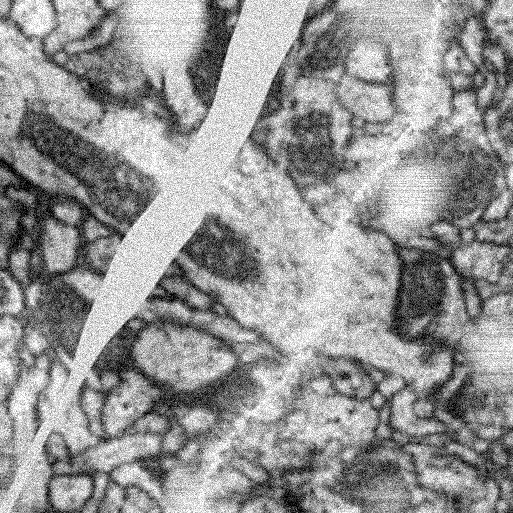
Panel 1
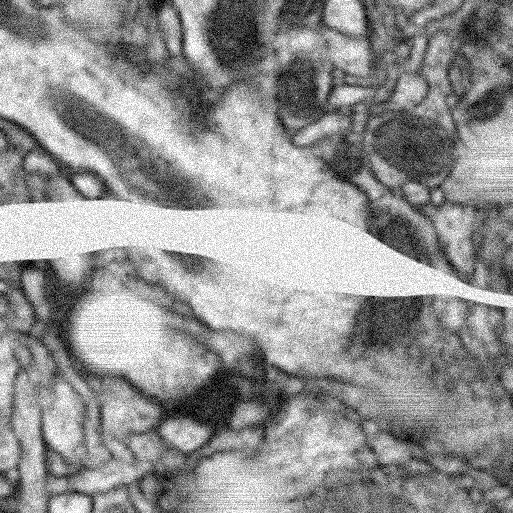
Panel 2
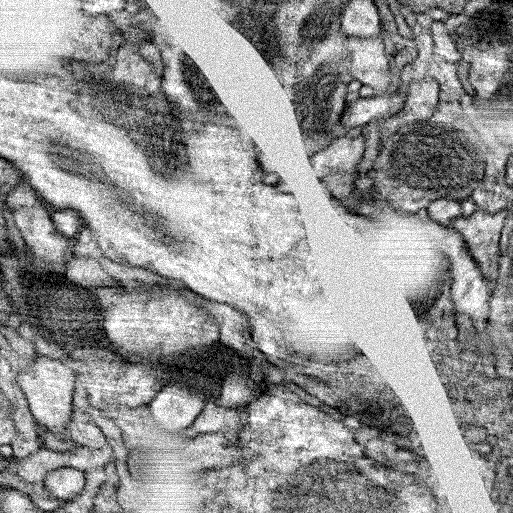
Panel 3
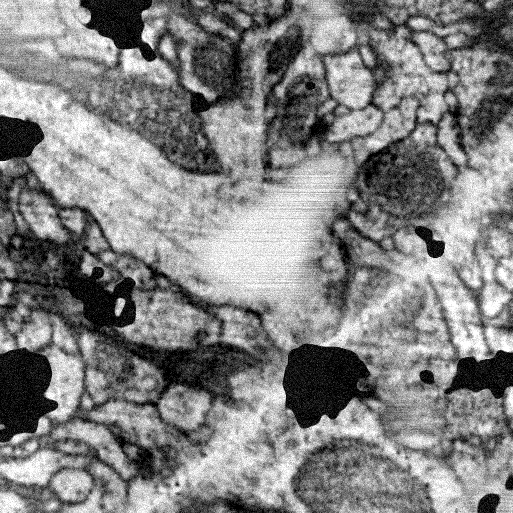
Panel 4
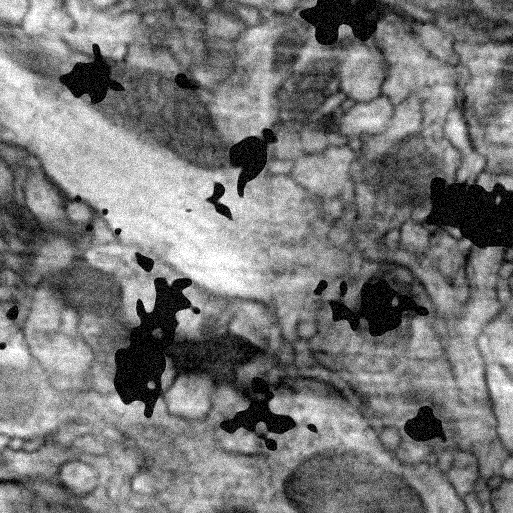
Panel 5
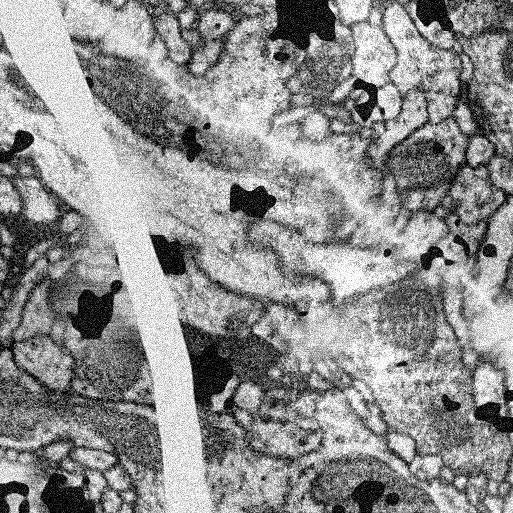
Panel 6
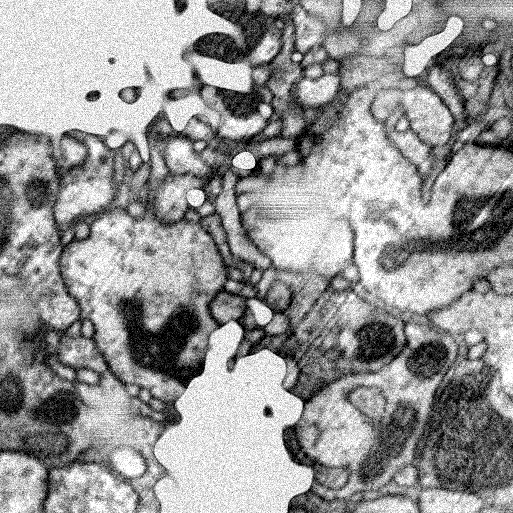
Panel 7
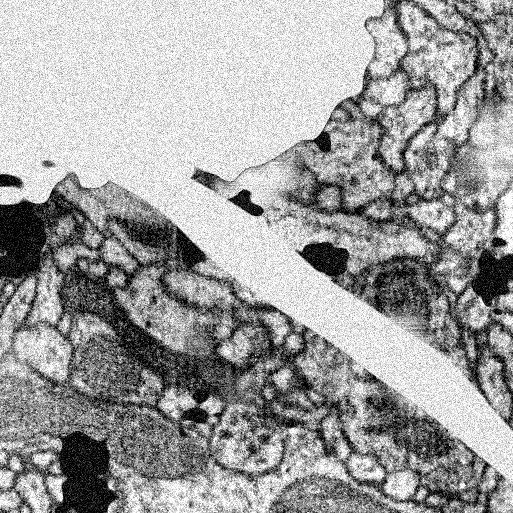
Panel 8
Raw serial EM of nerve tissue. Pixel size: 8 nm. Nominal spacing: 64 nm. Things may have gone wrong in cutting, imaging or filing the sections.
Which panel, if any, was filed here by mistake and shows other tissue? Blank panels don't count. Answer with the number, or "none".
7

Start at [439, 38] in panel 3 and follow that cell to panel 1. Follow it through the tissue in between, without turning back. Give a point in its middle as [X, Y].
[457, 61]

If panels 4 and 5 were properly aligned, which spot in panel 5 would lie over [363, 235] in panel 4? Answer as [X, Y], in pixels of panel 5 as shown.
[370, 228]

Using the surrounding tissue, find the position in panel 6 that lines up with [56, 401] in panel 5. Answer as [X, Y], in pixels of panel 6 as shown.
[48, 414]

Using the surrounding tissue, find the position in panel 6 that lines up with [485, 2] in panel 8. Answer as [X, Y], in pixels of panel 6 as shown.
[467, 17]

